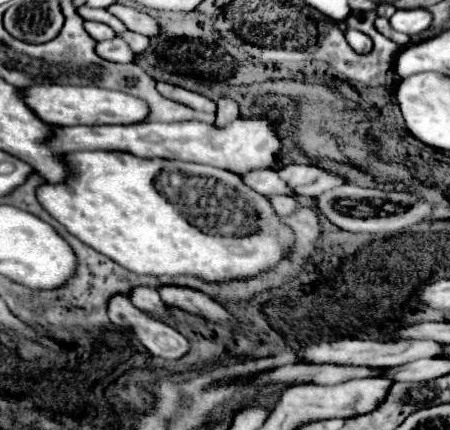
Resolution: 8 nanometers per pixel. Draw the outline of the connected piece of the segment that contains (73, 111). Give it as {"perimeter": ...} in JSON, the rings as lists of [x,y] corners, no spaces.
{"perimeter":[[[34,84],[32,88],[20,88],[22,100],[32,112],[52,126],[94,126],[94,124],[136,124],[148,114],[148,106],[130,94],[118,90],[104,90],[96,86],[60,86],[60,84]]]}

